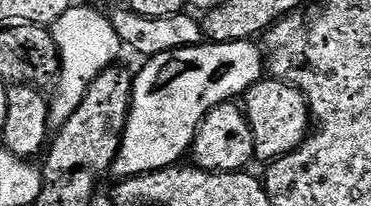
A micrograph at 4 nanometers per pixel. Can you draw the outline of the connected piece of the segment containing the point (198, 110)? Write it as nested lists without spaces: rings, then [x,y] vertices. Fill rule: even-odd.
[[[253,40],[248,41],[233,41],[232,43],[203,43],[201,45],[193,45],[187,49],[177,49],[176,51],[168,51],[167,53],[161,53],[155,57],[149,58],[145,62],[146,66],[143,67],[139,73],[136,73],[134,77],[134,90],[130,96],[130,114],[126,120],[126,130],[122,136],[122,145],[118,148],[118,155],[114,158],[112,166],[112,173],[115,173],[115,178],[125,179],[127,177],[135,177],[141,173],[151,173],[157,169],[168,169],[172,165],[177,165],[183,159],[182,156],[191,152],[194,137],[198,133],[198,127],[201,125],[204,118],[209,115],[217,105],[225,105],[238,99],[238,96],[249,94],[250,88],[256,84],[259,84],[264,77],[264,53],[261,48],[258,49],[254,46]]]

